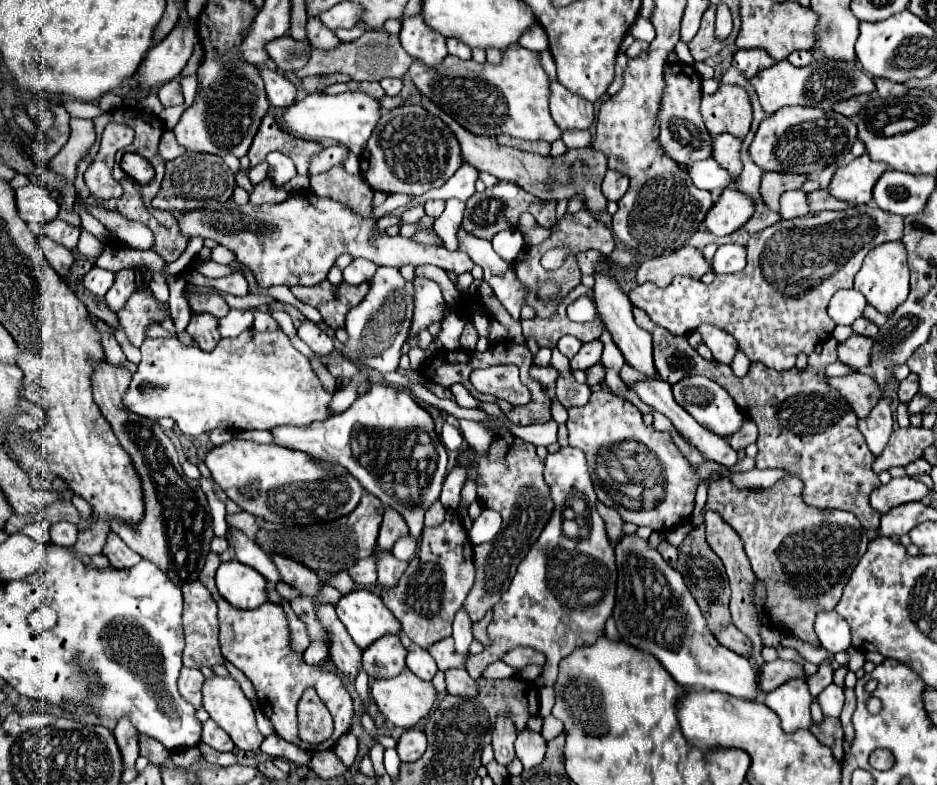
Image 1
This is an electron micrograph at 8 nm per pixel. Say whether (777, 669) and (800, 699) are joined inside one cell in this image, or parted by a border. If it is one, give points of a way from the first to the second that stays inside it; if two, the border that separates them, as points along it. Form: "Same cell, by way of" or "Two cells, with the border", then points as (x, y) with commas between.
Two cells, with the border (765, 693), (771, 692), (772, 690), (778, 688), (778, 686), (785, 684), (788, 680), (790, 680), (790, 678), (807, 677)

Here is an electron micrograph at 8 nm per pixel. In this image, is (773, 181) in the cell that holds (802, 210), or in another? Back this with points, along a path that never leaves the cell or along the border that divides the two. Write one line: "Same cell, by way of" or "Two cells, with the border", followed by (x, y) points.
Two cells, with the border (779, 212), (779, 201), (782, 197), (782, 194), (786, 193), (787, 191), (800, 189)

